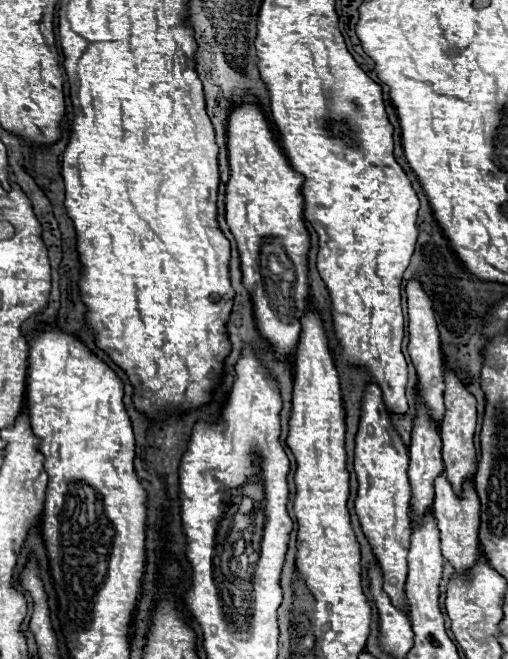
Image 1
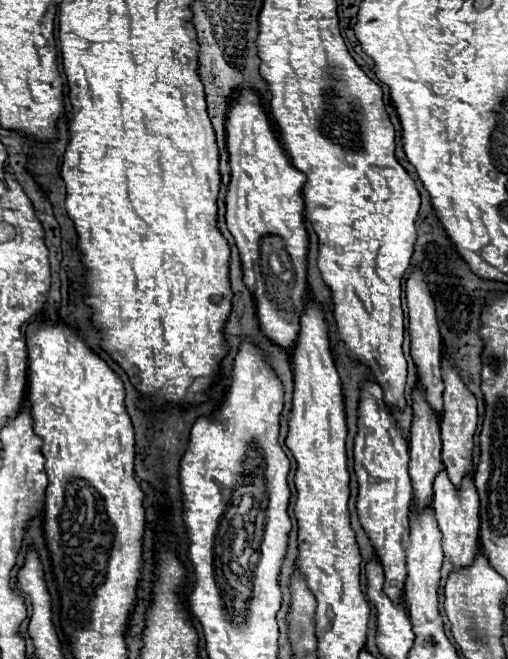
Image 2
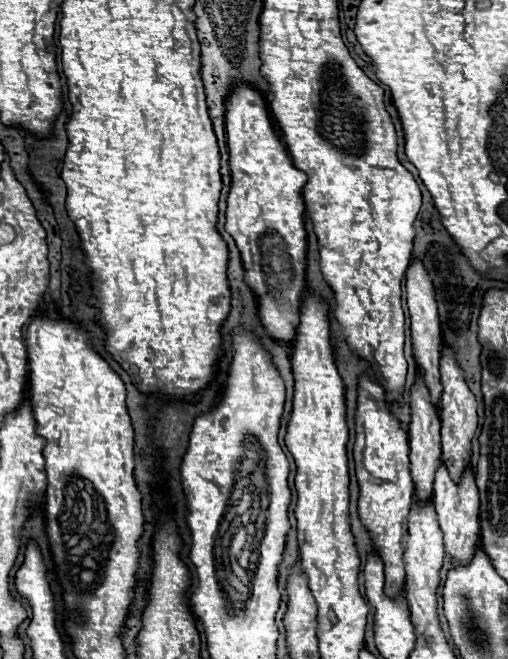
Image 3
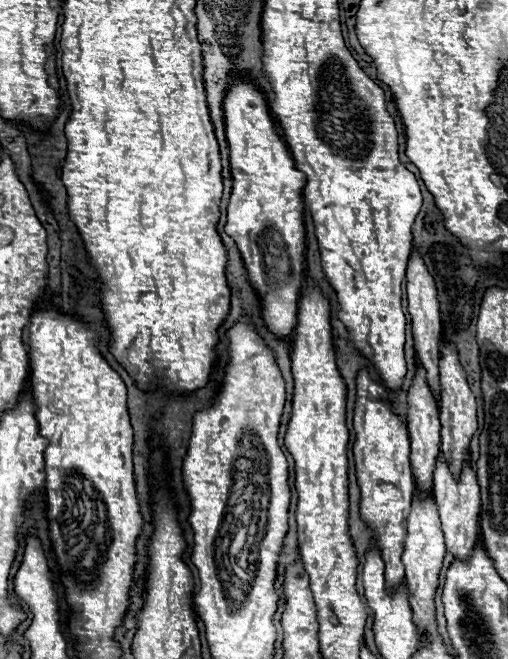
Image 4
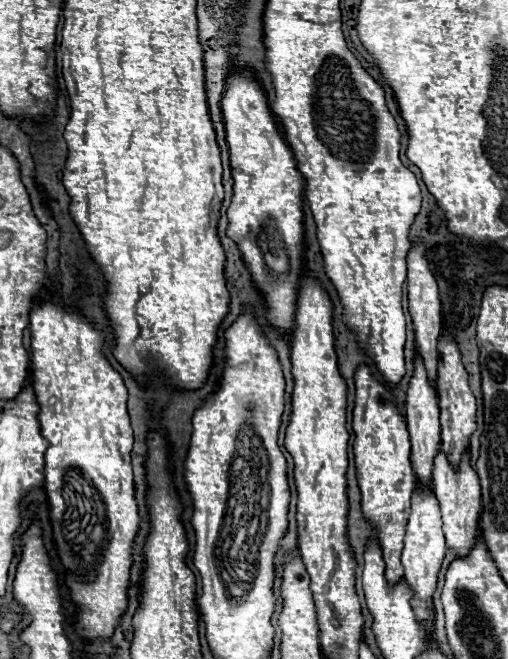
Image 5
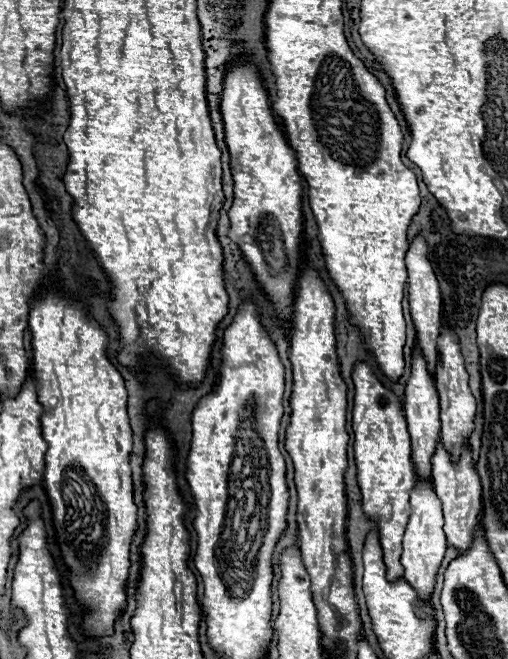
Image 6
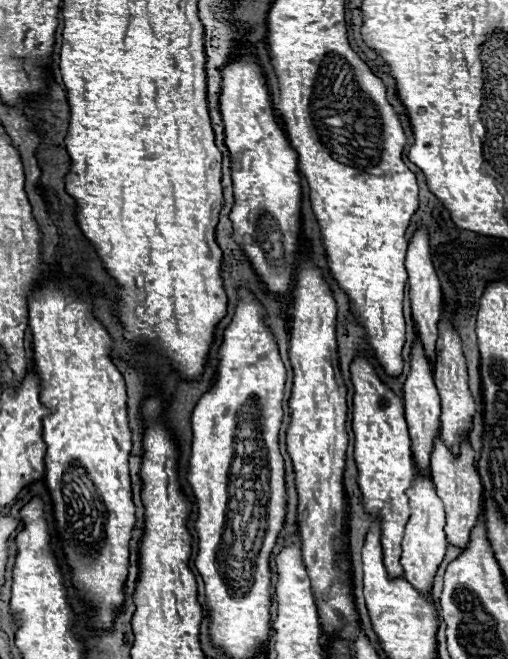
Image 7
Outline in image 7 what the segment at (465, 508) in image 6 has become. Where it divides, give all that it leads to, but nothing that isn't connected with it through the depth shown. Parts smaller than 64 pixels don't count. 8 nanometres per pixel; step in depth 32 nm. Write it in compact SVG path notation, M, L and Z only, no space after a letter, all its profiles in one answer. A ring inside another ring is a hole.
M436 438L434 452L432 452L430 460L432 460L430 478L436 486L436 492L438 492L440 500L444 502L444 510L446 510L444 532L446 532L450 544L464 550L470 542L470 532L476 526L476 520L478 520L480 510L482 510L482 502L480 502L482 484L480 484L480 476L474 468L474 450L470 448L470 444L466 440L462 440L460 456L454 456L454 454L450 454L450 450L446 450L444 442L440 438Z

